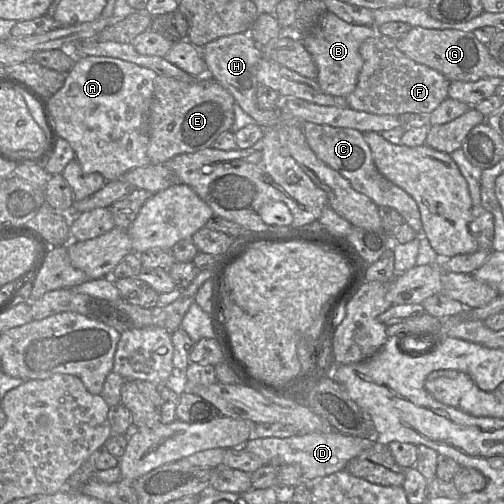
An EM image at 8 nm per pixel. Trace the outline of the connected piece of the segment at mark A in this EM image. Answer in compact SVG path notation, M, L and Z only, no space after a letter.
M75 57L75 63L67 73L63 87L50 98L49 108L58 134L73 148L75 159L84 173L99 173L108 182L120 179L132 169L150 164L147 155L149 113L156 76L148 68L117 58Z

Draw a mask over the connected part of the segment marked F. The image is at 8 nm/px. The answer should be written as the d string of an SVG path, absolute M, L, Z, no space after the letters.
M377 34L361 44L359 53L363 66L354 91L346 97L348 107L353 110L376 115L429 115L448 97L448 86L451 82L436 70L407 58L396 48L395 39Z

